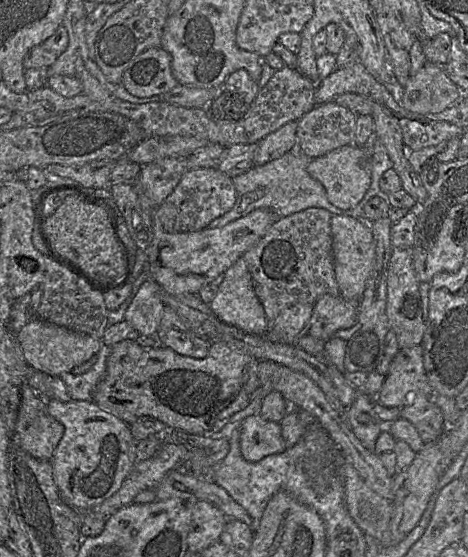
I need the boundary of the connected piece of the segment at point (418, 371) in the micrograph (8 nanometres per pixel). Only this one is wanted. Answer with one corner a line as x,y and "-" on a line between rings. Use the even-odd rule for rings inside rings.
421,345
399,349
376,396
385,407
404,408
427,404
433,390
424,368

